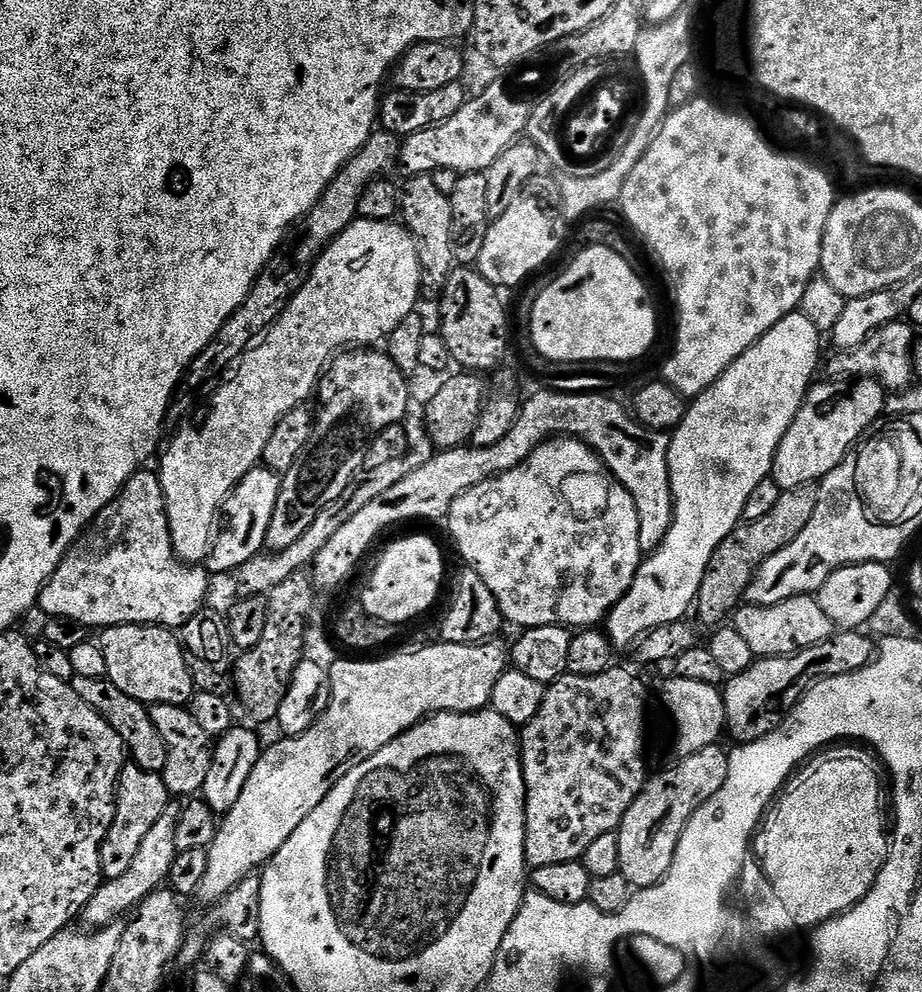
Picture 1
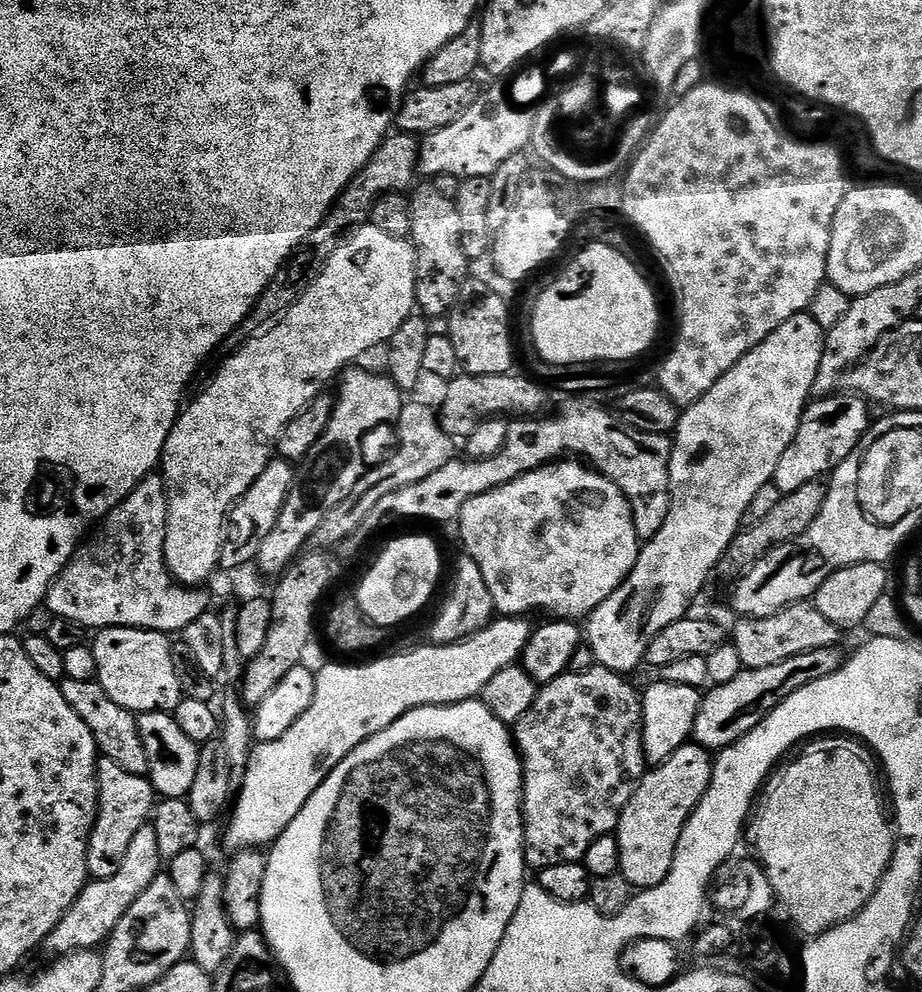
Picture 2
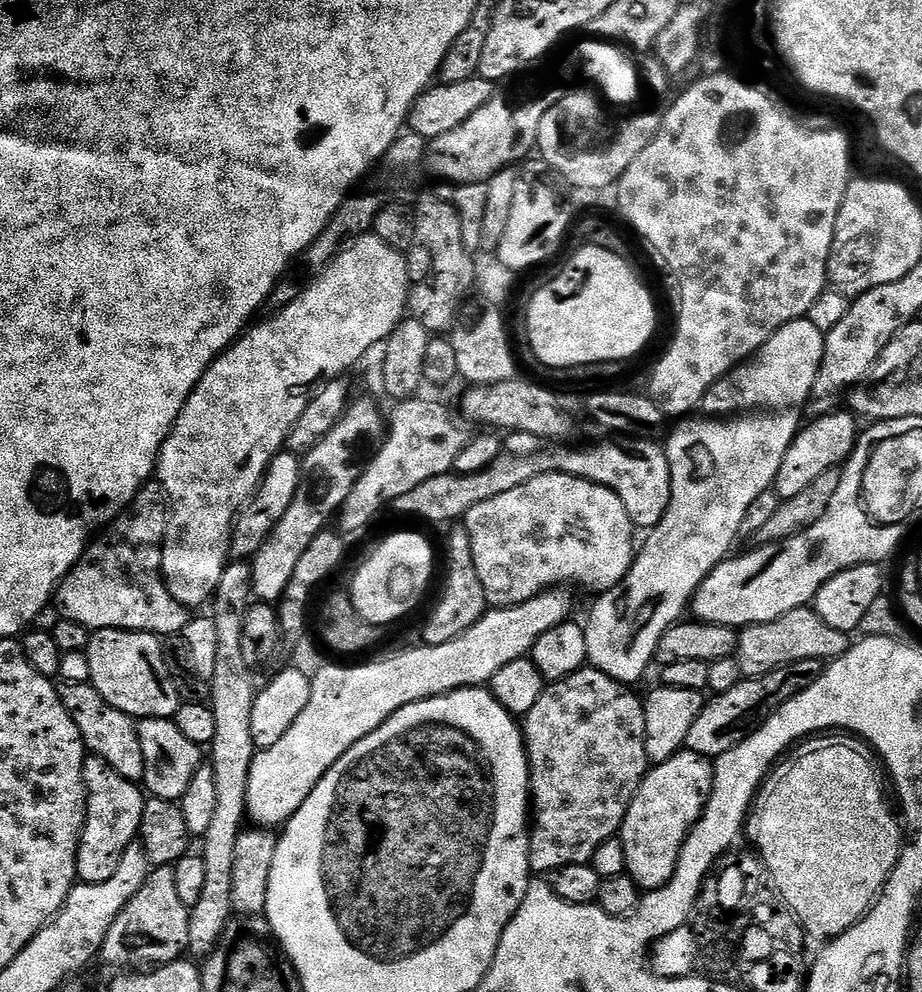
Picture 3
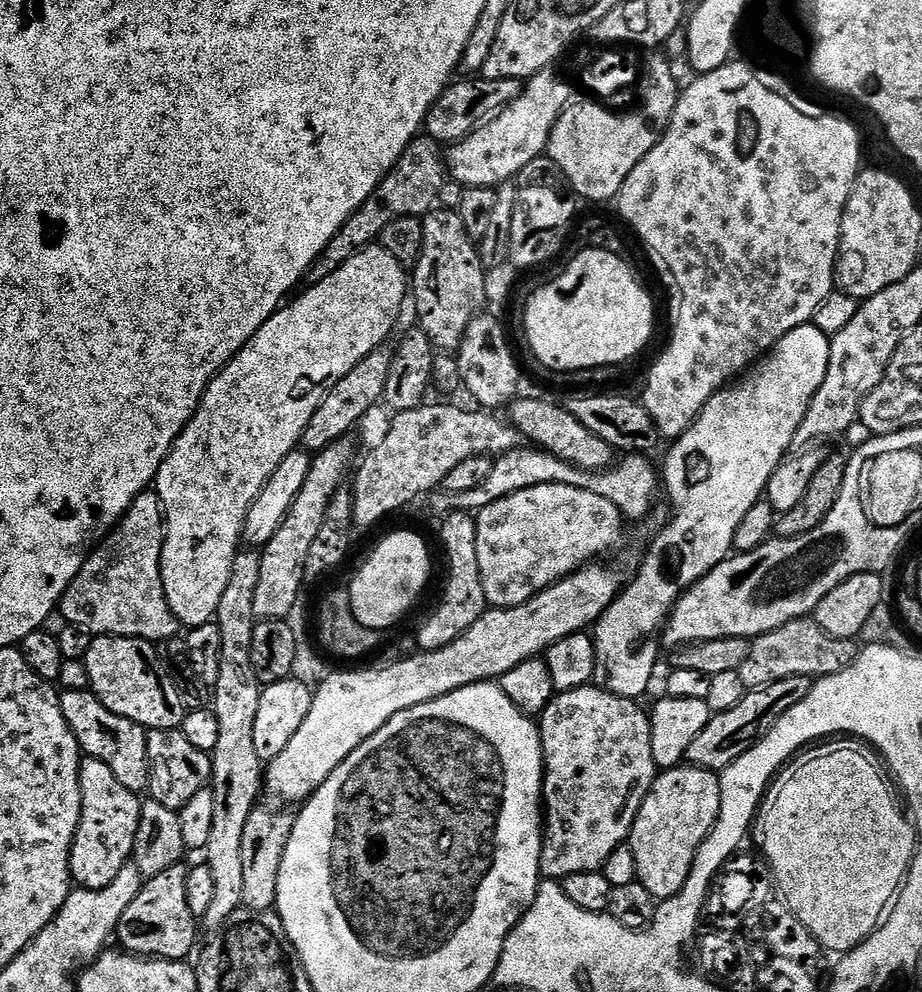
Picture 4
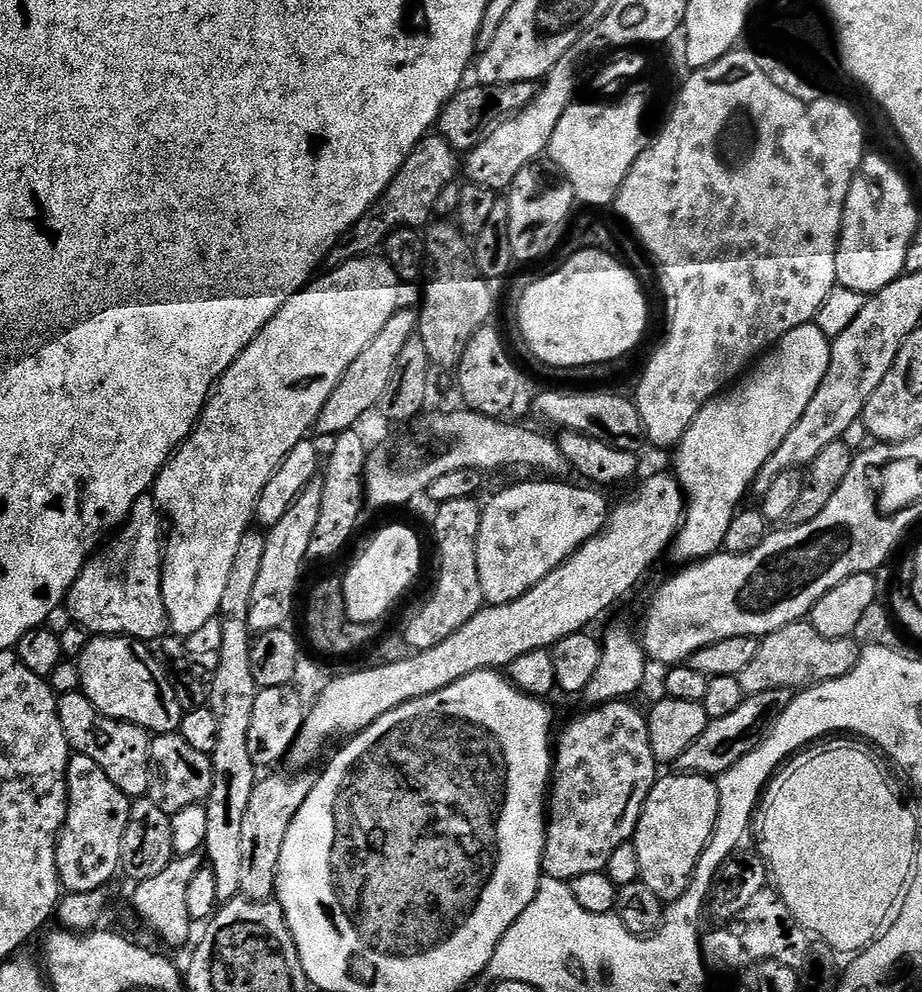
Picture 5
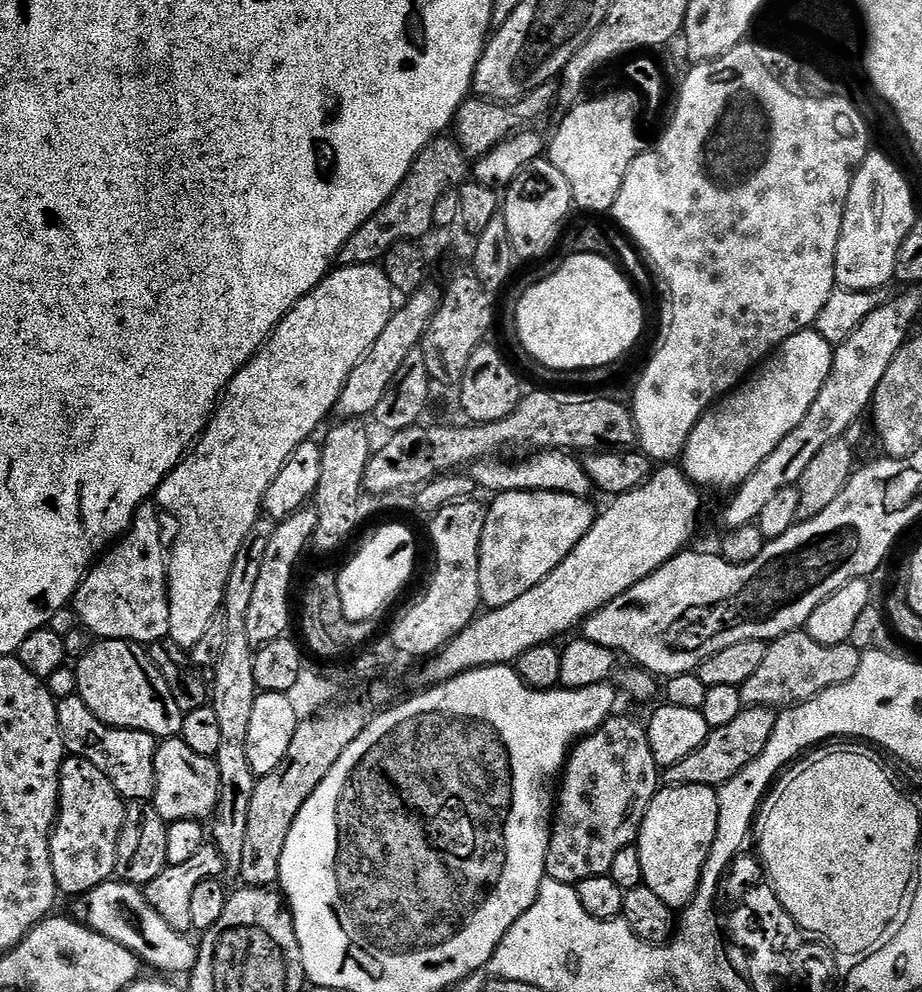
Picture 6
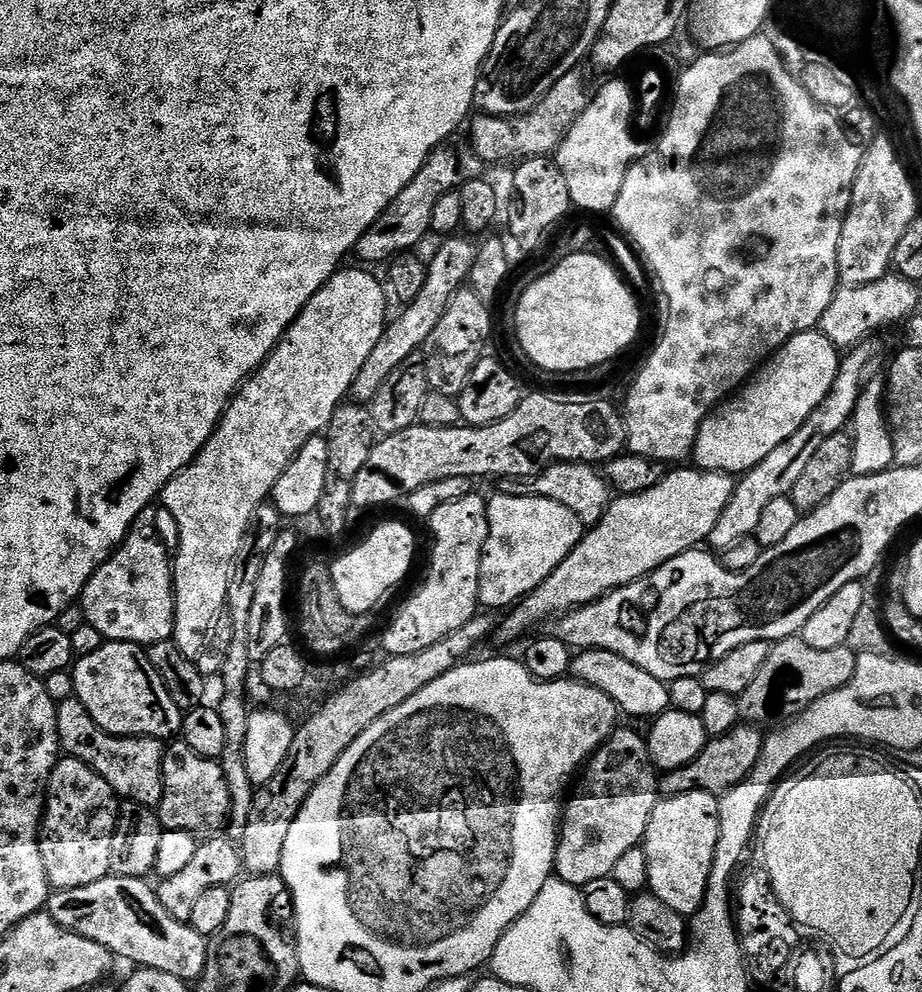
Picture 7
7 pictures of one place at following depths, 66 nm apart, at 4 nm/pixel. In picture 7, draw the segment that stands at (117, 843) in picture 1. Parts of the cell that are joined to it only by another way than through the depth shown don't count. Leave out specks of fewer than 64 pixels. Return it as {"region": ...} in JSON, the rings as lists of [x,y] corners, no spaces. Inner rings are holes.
{"region":[[[70,755],[57,760],[46,785],[44,819],[40,821],[42,866],[46,866],[53,889],[90,886],[90,882],[98,882],[111,873],[110,850],[120,805],[110,782],[86,766],[86,762]]]}

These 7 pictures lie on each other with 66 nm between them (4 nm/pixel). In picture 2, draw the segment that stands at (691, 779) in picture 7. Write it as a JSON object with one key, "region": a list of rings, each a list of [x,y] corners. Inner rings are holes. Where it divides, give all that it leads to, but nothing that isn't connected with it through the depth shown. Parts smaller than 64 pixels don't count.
{"region":[[[837,646],[810,650],[786,662],[778,662],[778,666],[744,668],[743,672],[730,682],[709,687],[696,719],[695,743],[709,750],[723,750],[731,744],[736,744],[743,736],[755,730],[781,702],[790,698],[790,694],[839,670],[846,659],[846,652],[844,653],[842,649],[843,647]]]}

